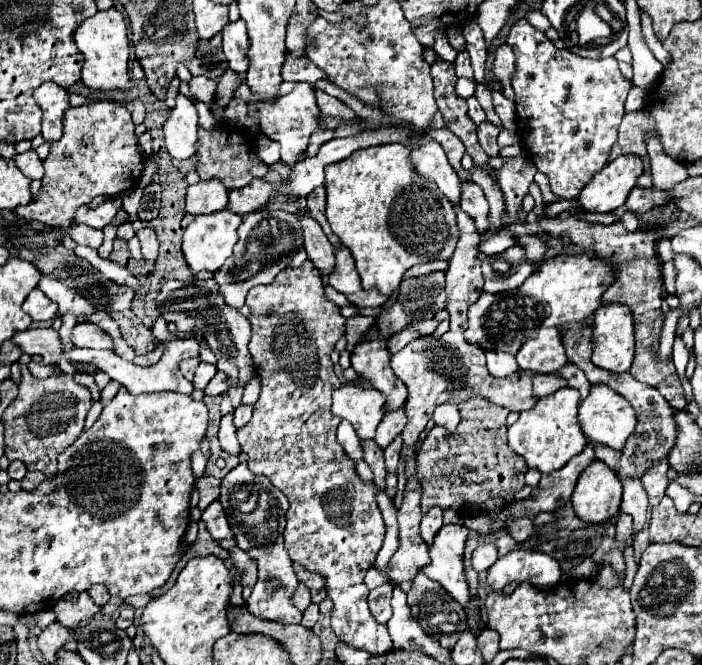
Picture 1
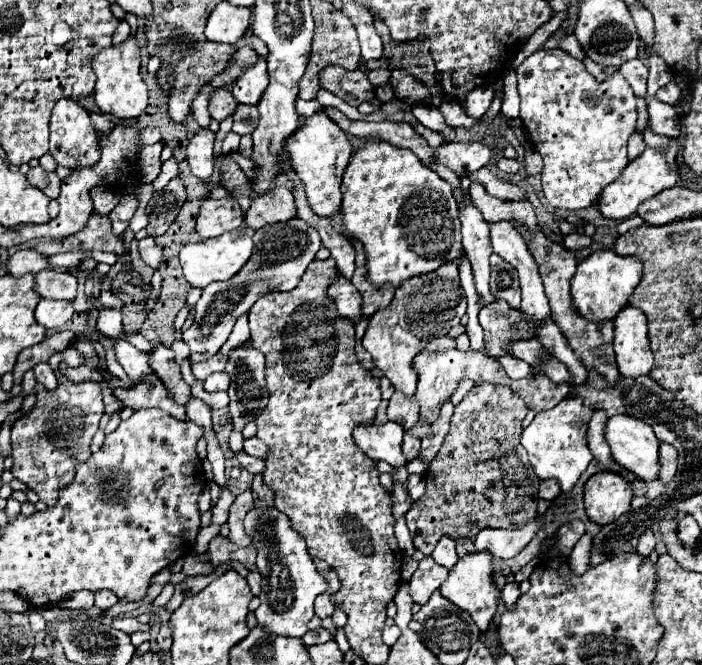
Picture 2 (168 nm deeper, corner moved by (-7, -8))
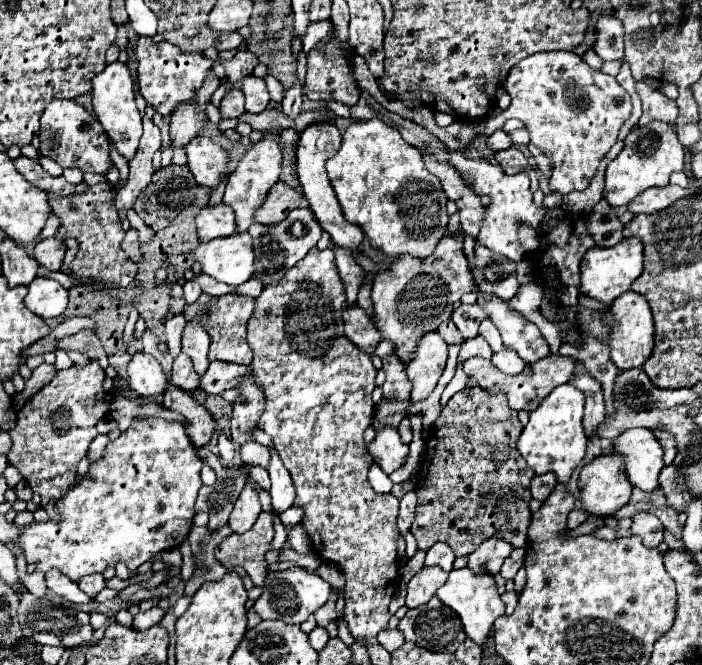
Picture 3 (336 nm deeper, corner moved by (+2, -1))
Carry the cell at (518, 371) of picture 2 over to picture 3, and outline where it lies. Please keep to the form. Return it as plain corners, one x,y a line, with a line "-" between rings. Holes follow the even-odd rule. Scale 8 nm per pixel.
509,348
493,354
491,362
493,362
501,372
505,372
505,374
519,374
519,372
525,368
525,362
519,358
519,354
513,352
513,350
509,350

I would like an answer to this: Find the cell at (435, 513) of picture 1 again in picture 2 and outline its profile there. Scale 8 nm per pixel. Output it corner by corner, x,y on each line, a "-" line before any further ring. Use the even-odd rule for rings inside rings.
442,537
432,553
432,559
446,567
446,569
452,569
456,563
458,563
458,555
456,555
456,543
450,539
450,537

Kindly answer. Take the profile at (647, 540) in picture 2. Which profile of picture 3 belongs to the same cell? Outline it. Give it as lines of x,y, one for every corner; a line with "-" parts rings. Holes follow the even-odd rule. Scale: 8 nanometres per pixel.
639,512
633,518
631,534
639,536
647,548
657,548
659,542
663,540
663,526
657,516
649,512

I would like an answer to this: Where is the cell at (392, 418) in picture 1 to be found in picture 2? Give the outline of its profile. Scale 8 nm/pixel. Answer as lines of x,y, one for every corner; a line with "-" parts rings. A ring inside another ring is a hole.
394,391
394,395
388,401
388,419
394,419
404,427
404,431
412,429
418,421
418,403
416,399
406,399
406,395
400,395

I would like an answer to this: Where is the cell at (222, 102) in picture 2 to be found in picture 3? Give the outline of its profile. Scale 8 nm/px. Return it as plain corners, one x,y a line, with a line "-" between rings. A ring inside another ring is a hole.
231,88
223,96
223,100
221,100
221,104
219,104
217,110
219,110
219,114
223,118
237,118
239,114
243,114
245,108
243,108
243,102
241,102
241,90
239,88

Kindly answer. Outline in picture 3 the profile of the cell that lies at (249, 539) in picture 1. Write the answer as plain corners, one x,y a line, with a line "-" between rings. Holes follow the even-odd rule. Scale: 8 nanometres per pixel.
295,564
287,570
267,570
263,594
255,600
253,610
263,620
265,618
279,618
287,624
301,624
307,620
309,614
313,614
321,604
327,602
329,592
331,592
331,586
321,576
301,568
299,564

